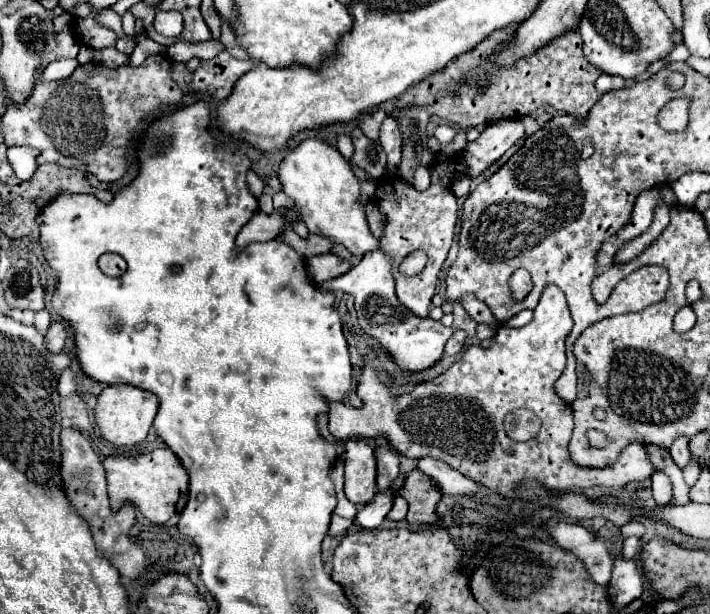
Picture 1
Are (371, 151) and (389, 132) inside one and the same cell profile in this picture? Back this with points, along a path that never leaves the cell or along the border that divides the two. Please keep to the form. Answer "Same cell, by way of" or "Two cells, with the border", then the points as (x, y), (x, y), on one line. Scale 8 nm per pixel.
Two cells, with the border (379, 140), (382, 149), (384, 149), (387, 155), (387, 170)

